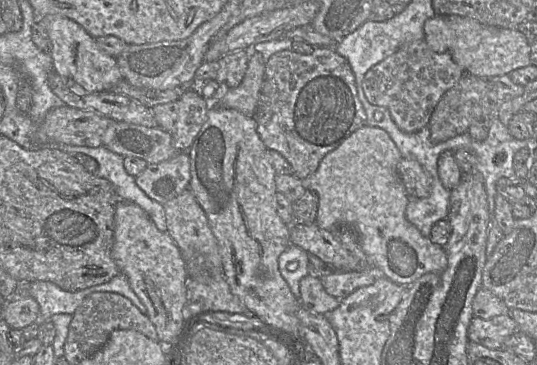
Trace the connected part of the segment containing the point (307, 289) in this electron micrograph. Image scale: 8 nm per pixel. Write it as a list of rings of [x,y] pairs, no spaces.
[[[308,274],[299,286],[300,303],[306,310],[326,315],[339,306],[339,300],[326,292],[318,276]]]

